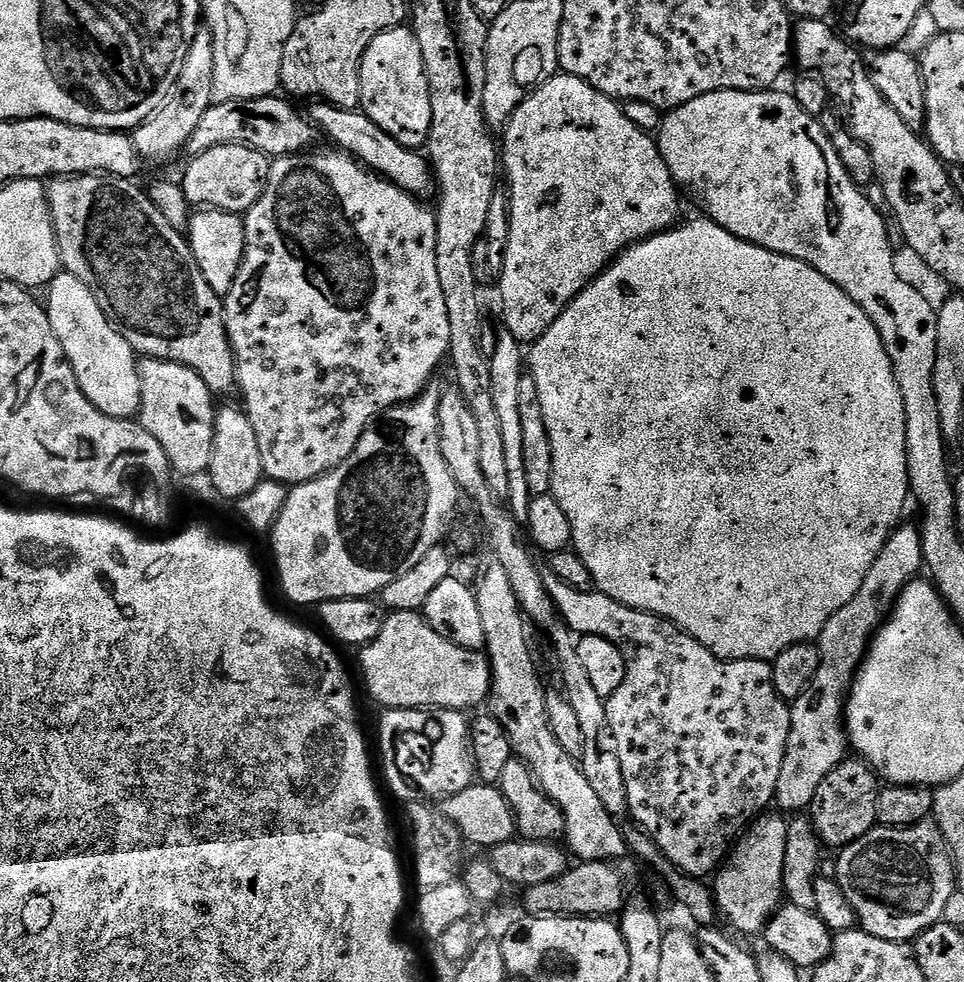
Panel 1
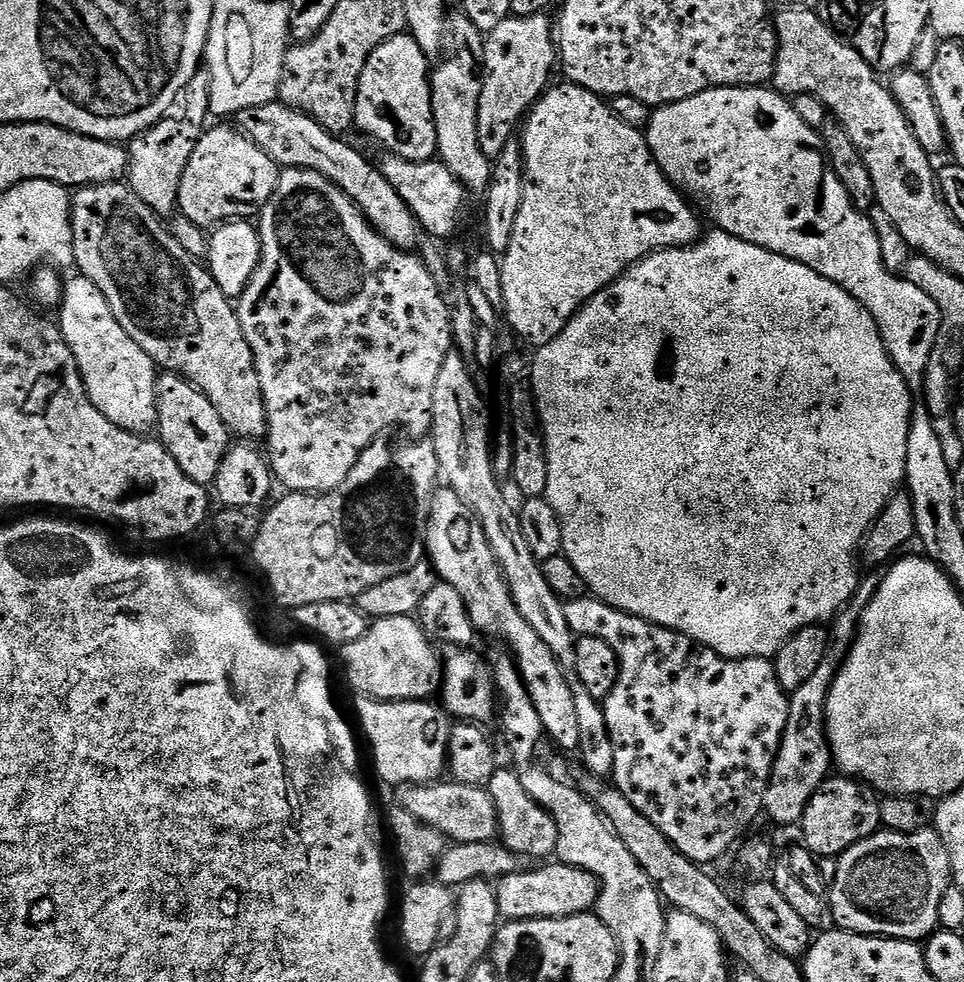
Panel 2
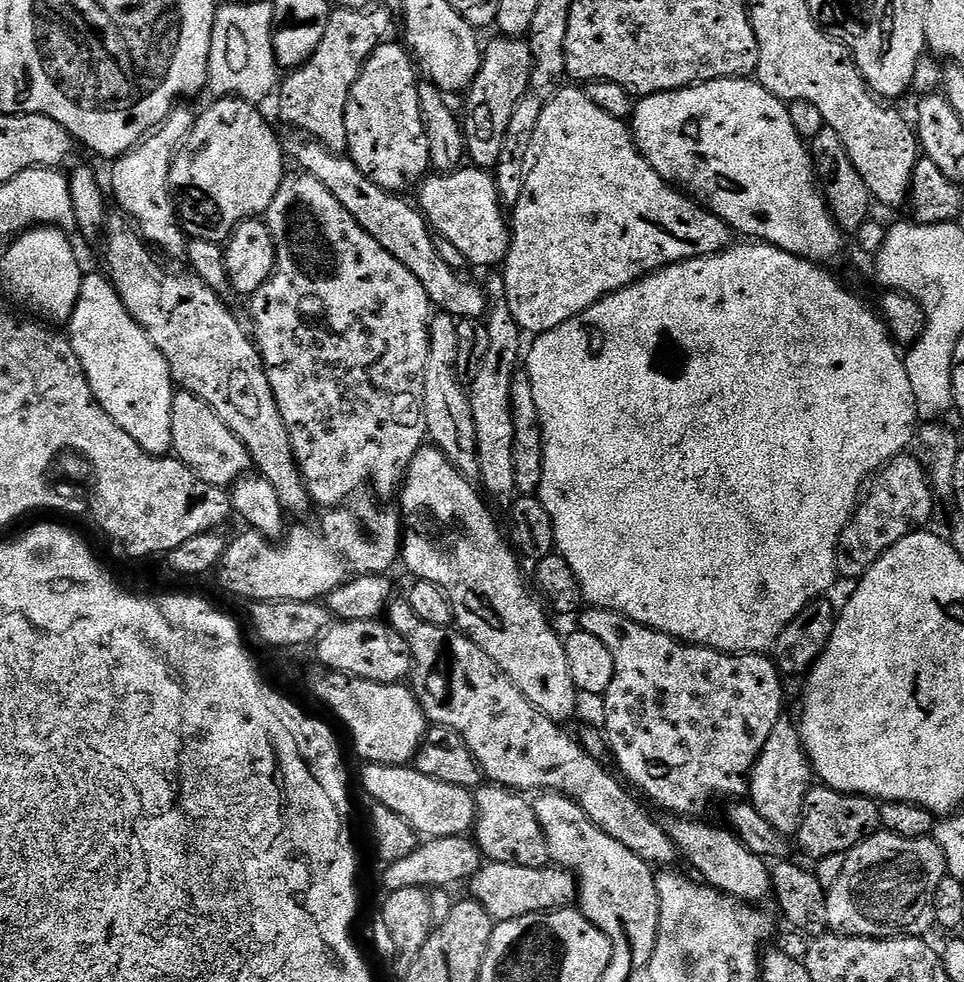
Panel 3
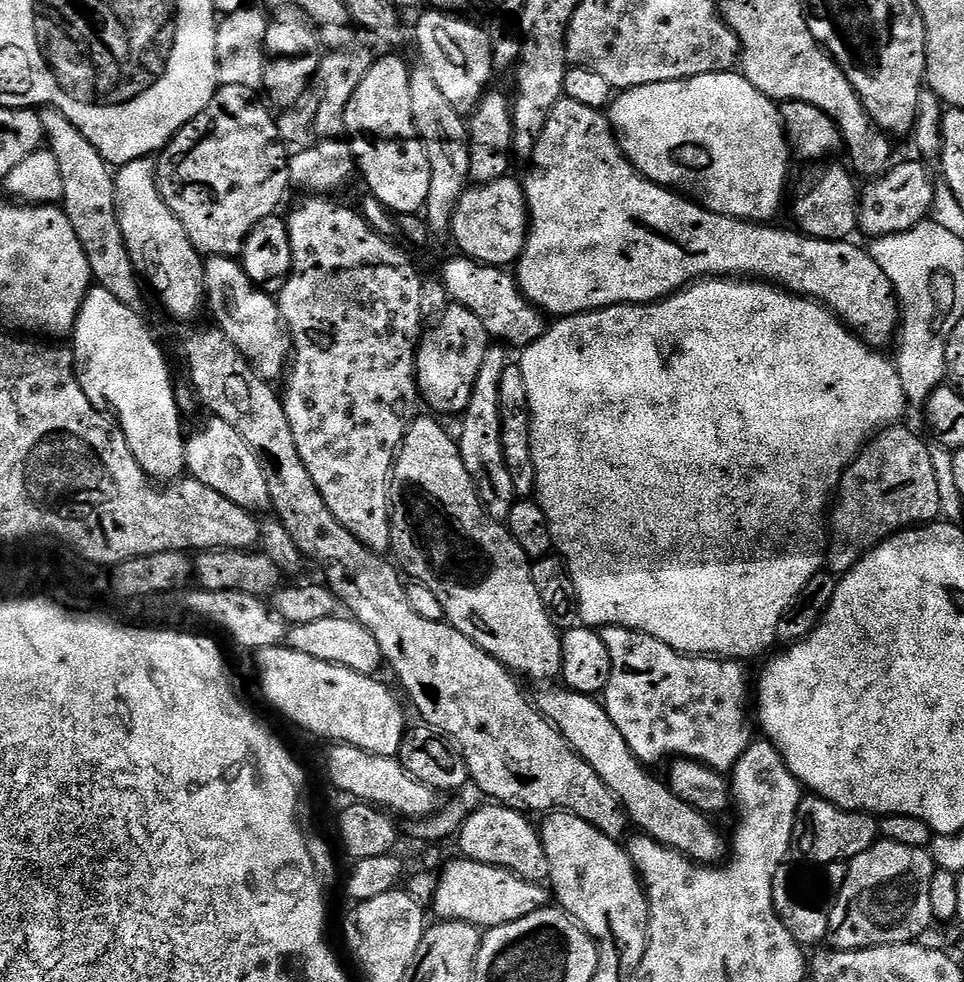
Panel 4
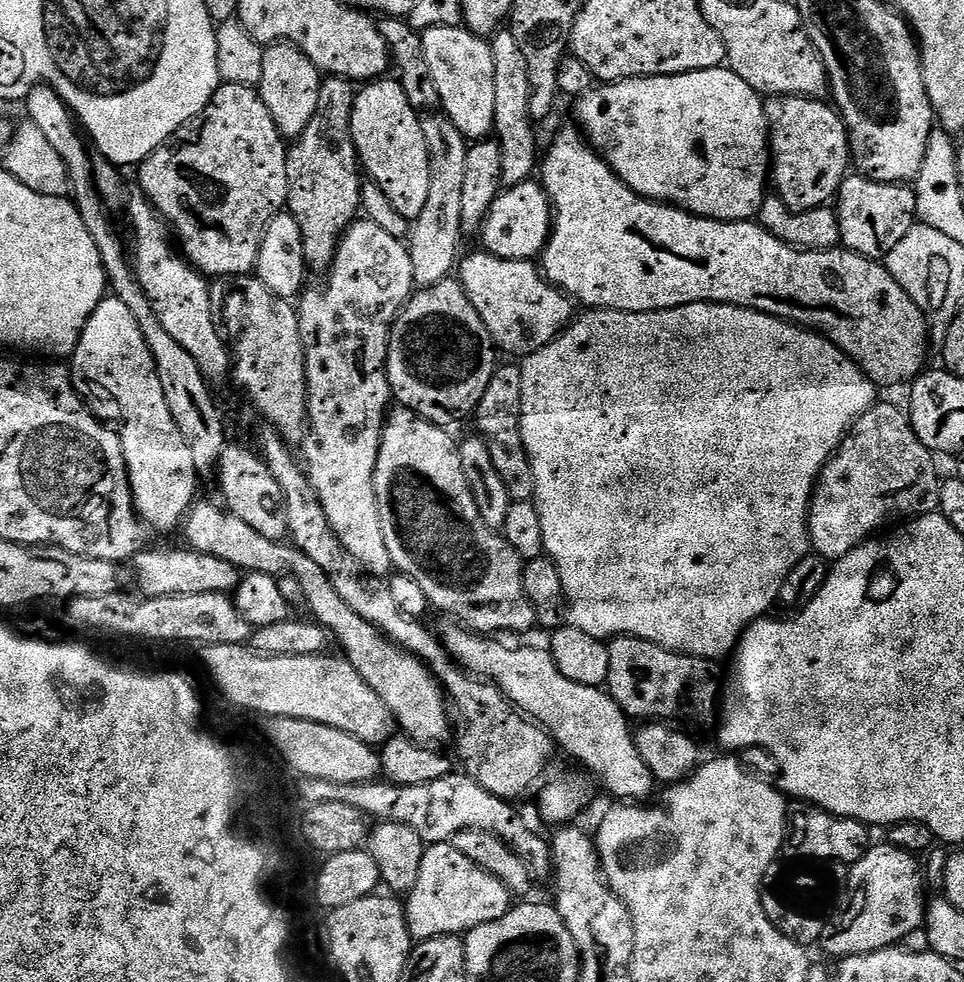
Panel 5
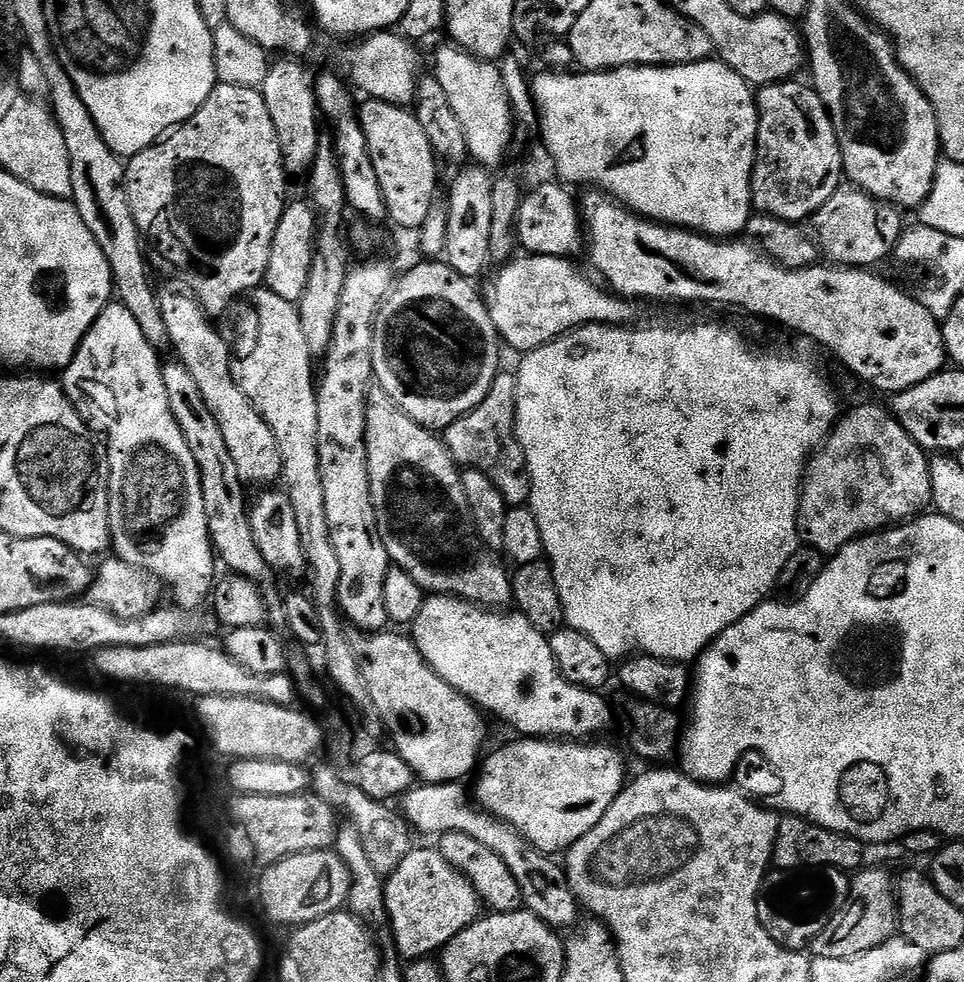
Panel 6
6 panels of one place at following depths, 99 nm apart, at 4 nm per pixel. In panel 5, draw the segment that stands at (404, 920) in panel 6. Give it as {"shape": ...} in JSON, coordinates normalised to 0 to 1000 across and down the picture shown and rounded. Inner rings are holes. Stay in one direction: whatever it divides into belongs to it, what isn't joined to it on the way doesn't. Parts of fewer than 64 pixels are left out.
{"shape":[[[464,857],[460,859],[446,859],[441,863],[440,873],[437,876],[437,885],[434,887],[434,896],[421,912],[421,928],[423,931],[423,946],[428,958],[445,957],[455,953],[477,953],[484,951],[504,939],[512,939],[521,935],[533,923],[533,913],[530,906],[512,890],[500,886],[479,866],[475,866]]]}

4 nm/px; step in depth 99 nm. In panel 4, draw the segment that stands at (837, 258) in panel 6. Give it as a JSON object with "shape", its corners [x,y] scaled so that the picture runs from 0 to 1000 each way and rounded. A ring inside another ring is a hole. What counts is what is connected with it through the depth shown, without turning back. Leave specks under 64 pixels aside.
{"shape":[[[942,163],[939,167],[926,166],[920,175],[901,182],[897,186],[900,188],[891,192],[888,214],[891,239],[908,242],[936,238],[966,221],[967,210],[971,207],[971,187],[962,169],[953,167],[959,165],[950,163]]]}

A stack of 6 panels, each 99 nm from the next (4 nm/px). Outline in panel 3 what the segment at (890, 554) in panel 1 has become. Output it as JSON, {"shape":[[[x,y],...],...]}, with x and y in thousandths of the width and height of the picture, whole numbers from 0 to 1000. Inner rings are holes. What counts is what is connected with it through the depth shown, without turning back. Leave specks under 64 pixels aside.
{"shape":[[[810,731],[799,752],[795,752],[795,760],[790,760],[790,768],[784,773],[778,791],[778,818],[795,837],[799,837],[799,841],[816,853],[830,844],[834,814],[844,798],[842,779],[834,766],[827,734],[817,732]]]}

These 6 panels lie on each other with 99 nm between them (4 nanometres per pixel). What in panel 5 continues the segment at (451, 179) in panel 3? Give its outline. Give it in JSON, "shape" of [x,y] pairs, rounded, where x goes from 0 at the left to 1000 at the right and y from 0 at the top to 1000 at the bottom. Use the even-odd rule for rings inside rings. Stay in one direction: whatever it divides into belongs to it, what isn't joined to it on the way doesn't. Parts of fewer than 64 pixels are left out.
{"shape":[[[559,182],[523,191],[513,202],[496,237],[501,256],[522,265],[555,266],[563,258],[573,236],[573,208]]]}

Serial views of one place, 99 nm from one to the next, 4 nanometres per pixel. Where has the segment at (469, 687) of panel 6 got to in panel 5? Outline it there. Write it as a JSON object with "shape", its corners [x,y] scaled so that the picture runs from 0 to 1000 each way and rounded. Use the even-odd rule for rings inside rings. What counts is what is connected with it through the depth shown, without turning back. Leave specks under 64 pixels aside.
{"shape":[[[465,633],[459,643],[459,655],[465,667],[483,684],[497,688],[521,702],[523,709],[530,717],[534,717],[550,733],[555,733],[582,763],[585,762],[602,778],[607,778],[619,795],[627,797],[627,802],[635,811],[643,815],[668,815],[682,801],[683,795],[674,788],[674,780],[666,776],[666,768],[662,768],[662,760],[657,738],[652,730],[641,719],[636,709],[632,709],[627,701],[600,699],[600,695],[591,695],[583,682],[575,674],[572,663],[560,660],[531,661],[527,656],[518,656],[518,651],[506,646],[491,644],[476,633]]]}

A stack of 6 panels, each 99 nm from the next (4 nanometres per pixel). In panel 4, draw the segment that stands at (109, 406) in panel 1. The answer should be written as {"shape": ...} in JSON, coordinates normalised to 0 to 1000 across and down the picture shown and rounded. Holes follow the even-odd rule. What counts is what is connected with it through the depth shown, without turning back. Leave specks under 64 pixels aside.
{"shape":[[[102,291],[91,294],[89,303],[83,313],[83,319],[79,325],[79,332],[75,335],[73,353],[75,364],[79,367],[79,384],[93,409],[101,415],[111,416],[111,411],[120,419],[119,431],[124,433],[129,440],[131,450],[143,466],[143,475],[152,485],[157,485],[162,491],[177,491],[186,489],[192,484],[191,453],[193,451],[193,439],[187,433],[189,421],[183,408],[184,394],[178,391],[178,381],[174,377],[174,369],[169,358],[162,351],[160,343],[154,339],[149,331],[146,319],[135,312],[127,312],[114,295],[106,295]]]}

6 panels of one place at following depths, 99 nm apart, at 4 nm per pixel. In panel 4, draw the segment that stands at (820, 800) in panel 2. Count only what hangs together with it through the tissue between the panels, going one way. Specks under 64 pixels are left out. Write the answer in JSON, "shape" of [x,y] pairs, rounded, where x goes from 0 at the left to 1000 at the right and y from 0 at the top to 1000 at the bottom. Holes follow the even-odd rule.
{"shape":[[[845,809],[835,810],[831,814],[824,833],[822,857],[827,869],[830,867],[836,875],[843,876],[850,882],[871,876],[883,878],[890,874],[890,870],[898,870],[898,866],[902,866],[902,862],[907,862],[912,854],[914,849],[910,832],[899,827],[870,823]]]}

